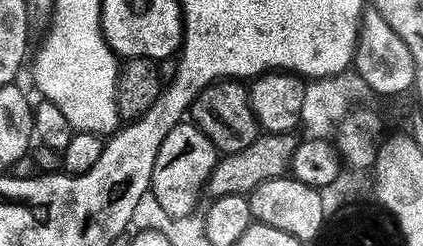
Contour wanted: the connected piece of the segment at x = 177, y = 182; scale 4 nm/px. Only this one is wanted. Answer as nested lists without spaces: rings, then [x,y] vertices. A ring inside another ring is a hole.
[[[182,121],[167,133],[159,157],[155,157],[155,173],[151,191],[159,199],[163,209],[170,213],[193,213],[198,210],[197,198],[203,195],[210,176],[219,162],[217,147],[192,121]]]

